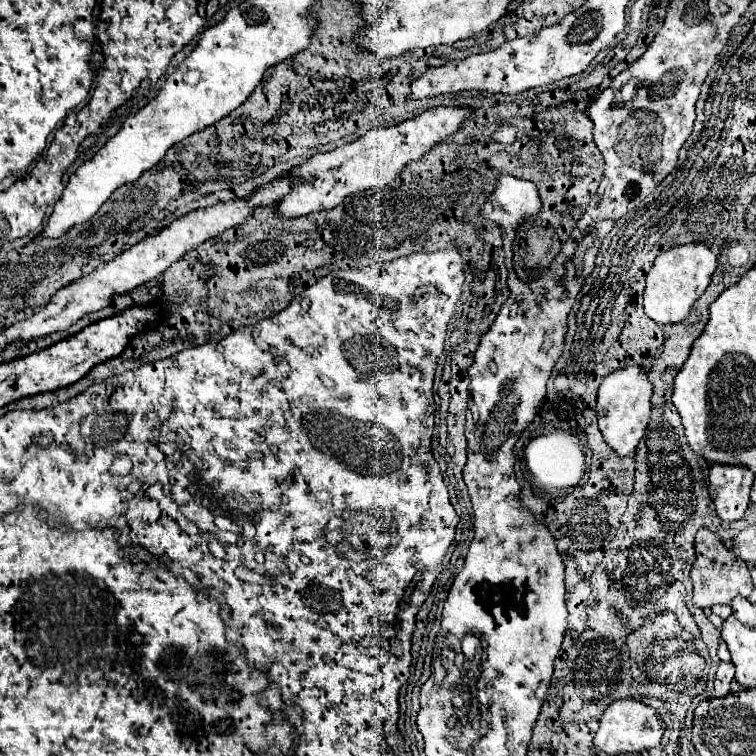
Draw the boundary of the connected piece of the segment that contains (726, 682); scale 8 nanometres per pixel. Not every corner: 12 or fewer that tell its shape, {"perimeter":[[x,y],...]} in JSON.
{"perimeter":[[721,662],[713,696],[727,696],[735,676],[733,662]]}

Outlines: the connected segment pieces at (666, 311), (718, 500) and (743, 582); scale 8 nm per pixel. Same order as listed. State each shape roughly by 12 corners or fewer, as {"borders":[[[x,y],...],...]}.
{"borders":[[[703,242],[659,254],[645,314],[683,322],[709,286],[717,258]],[[713,464],[709,496],[725,522],[749,506],[753,472]],[[709,528],[695,536],[693,604],[749,596],[747,564]]]}

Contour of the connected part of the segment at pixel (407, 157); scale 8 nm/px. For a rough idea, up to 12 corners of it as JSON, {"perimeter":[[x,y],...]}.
{"perimeter":[[433,108],[317,154],[315,182],[275,204],[297,218],[385,188],[473,118]]}

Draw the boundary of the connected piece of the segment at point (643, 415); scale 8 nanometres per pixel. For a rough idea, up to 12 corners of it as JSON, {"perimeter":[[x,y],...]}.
{"perimeter":[[643,368],[611,372],[597,420],[617,456],[635,452],[651,412]]}

